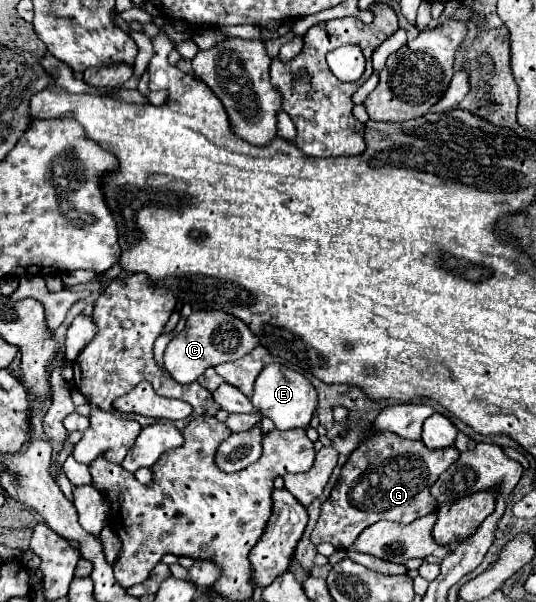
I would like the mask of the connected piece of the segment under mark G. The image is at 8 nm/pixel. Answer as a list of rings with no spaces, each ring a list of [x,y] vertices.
[[[367,432],[359,448],[343,464],[337,486],[321,508],[321,518],[311,534],[311,542],[315,546],[329,542],[339,550],[347,550],[363,528],[379,520],[409,524],[435,512],[437,502],[429,494],[429,488],[457,458],[459,452],[455,446],[429,450],[421,440],[403,440],[391,432]]]

